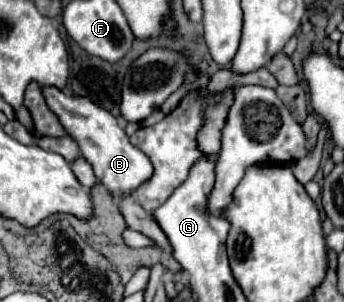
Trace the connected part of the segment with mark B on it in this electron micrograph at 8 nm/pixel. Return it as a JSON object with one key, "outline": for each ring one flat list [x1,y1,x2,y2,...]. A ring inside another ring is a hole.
{"outline":[[45,86,43,96,45,96,45,102,49,104,49,110,61,120,61,126,65,128,65,132,69,136,73,136,73,140,77,142,81,156,93,166,97,180,113,196,131,194,145,180,151,178,153,166,151,166,149,158,137,146,133,146,129,142,129,136,125,134,123,126,109,110,93,104,93,100,89,100,87,96,67,94,65,90,53,88,53,86]]}

